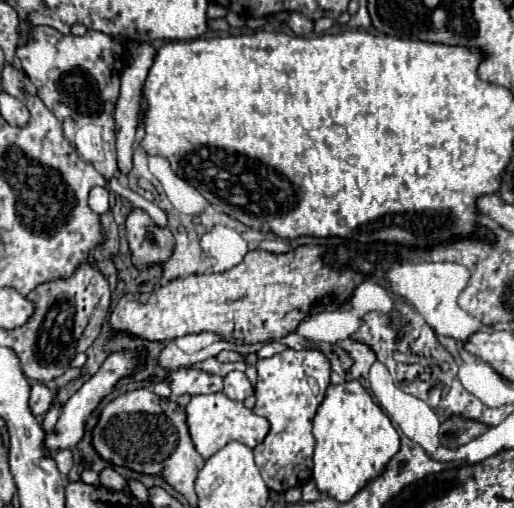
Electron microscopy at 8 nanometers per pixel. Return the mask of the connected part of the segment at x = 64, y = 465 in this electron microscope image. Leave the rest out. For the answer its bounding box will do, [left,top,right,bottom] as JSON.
[53,449,73,475]

